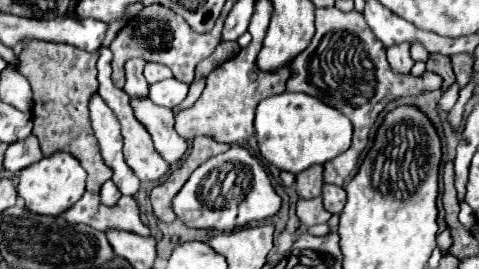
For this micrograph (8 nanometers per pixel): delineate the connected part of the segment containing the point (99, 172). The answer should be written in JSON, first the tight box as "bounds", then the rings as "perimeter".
{"bounds":[16,40,112,194],"perimeter":[[[24,40],[24,48],[18,56],[16,70],[30,82],[34,92],[32,104],[32,134],[40,140],[44,156],[54,152],[70,152],[88,172],[88,192],[98,194],[100,186],[112,178],[112,170],[100,156],[98,142],[92,132],[88,100],[98,92],[96,60],[98,52],[88,54],[70,44],[54,44],[40,40]]]}

